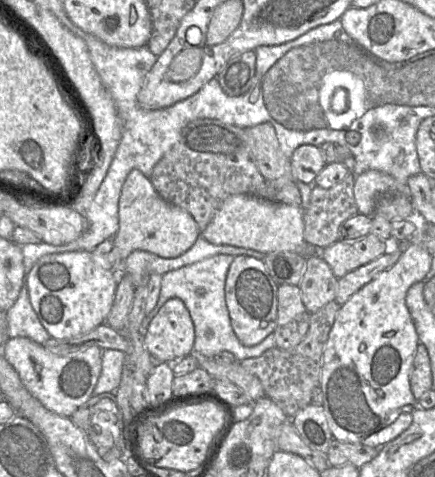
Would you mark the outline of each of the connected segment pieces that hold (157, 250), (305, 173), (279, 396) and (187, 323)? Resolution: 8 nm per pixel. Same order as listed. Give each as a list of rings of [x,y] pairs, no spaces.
[[[132,169],[128,174],[119,198],[119,226],[118,231],[113,235],[114,247],[106,254],[94,254],[104,257],[104,267],[113,267],[117,285],[119,274],[123,269],[126,258],[135,250],[148,251],[164,258],[177,257],[186,252],[195,241],[201,236],[201,230],[193,216],[186,210],[172,205],[162,199],[153,187],[150,178],[146,177],[140,170]]]
[[[304,144],[293,152],[290,163],[296,181],[313,184],[316,176],[327,164],[319,147]]]
[[[334,300],[311,313],[307,334],[294,348],[281,350],[274,347],[266,350],[259,357],[239,362],[260,380],[266,396],[283,410],[288,419],[311,404],[312,391],[320,384],[324,347],[340,306],[341,304]]]
[[[169,299],[149,322],[144,344],[155,361],[175,363],[193,352],[195,328],[184,302]]]

